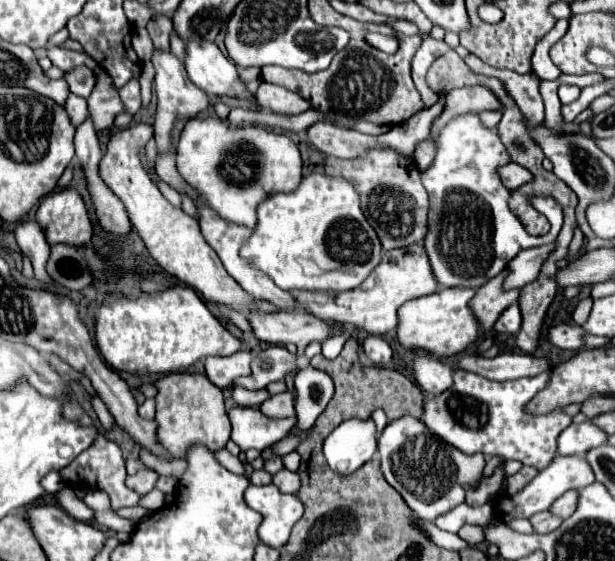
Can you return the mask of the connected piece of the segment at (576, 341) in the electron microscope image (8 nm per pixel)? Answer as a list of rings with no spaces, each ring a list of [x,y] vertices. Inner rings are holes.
[[[557,325],[549,331],[549,339],[553,345],[561,347],[561,349],[571,349],[571,351],[579,351],[581,347],[585,347],[585,335],[587,331],[579,325]]]

